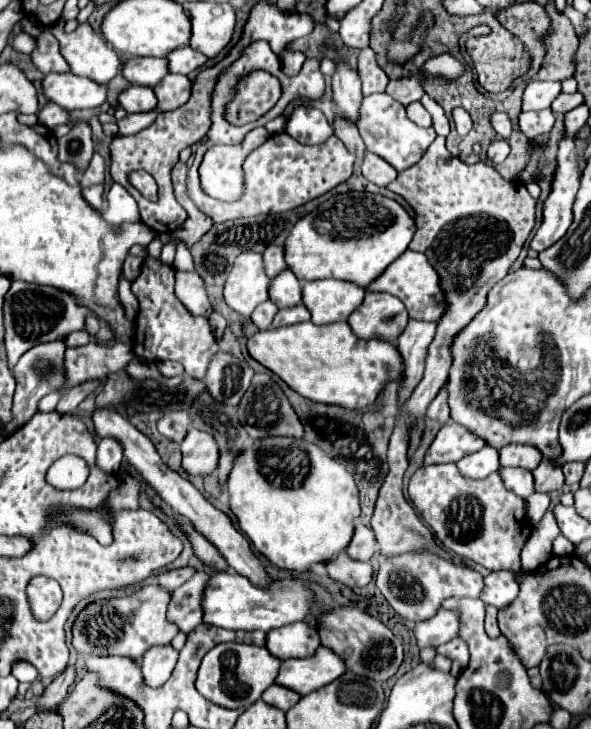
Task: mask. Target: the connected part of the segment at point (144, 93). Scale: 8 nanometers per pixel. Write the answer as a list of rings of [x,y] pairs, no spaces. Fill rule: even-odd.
[[[129,86],[117,96],[117,100],[127,112],[149,112],[157,106],[157,98],[147,86]]]

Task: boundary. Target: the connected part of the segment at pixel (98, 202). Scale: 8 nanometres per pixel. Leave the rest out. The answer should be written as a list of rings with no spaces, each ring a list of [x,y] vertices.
[[[93,184],[89,188],[83,190],[83,198],[97,210],[103,208],[103,194],[105,194],[105,186],[103,184]]]

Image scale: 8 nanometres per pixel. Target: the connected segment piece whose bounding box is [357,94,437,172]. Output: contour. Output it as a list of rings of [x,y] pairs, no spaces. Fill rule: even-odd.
[[[371,94],[363,98],[363,114],[357,128],[367,150],[381,156],[397,172],[403,172],[413,164],[417,164],[437,136],[433,128],[421,128],[415,122],[411,122],[405,114],[405,108],[399,102],[395,102],[389,94]]]

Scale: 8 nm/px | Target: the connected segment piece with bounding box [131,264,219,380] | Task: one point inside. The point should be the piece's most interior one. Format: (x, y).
(165, 330)

